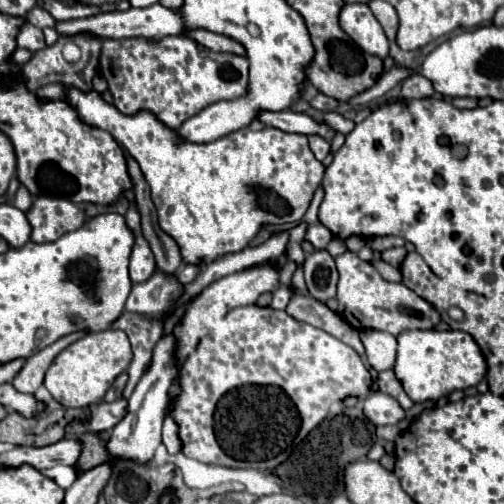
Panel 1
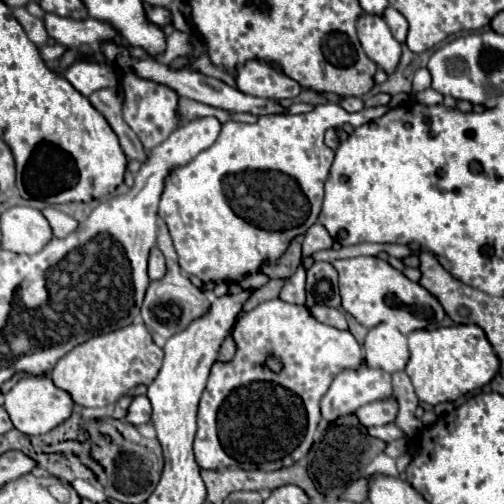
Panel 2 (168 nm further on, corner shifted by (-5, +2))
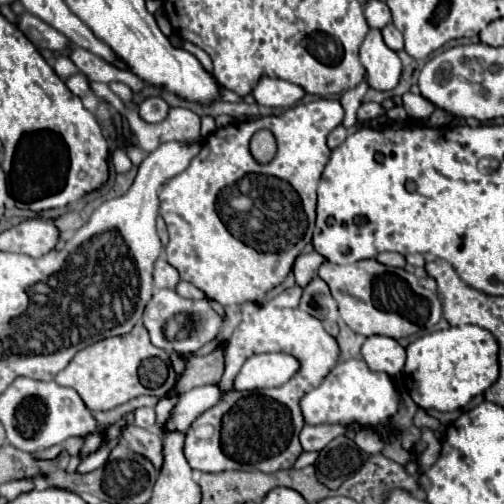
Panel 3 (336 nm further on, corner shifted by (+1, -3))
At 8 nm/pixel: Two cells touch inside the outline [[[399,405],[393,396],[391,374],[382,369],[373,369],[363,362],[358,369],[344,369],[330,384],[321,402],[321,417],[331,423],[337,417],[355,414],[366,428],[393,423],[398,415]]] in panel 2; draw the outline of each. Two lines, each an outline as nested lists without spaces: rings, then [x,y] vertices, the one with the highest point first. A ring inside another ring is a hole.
[[[363,362],[358,369],[344,369],[330,384],[321,402],[321,417],[331,423],[337,417],[355,414],[367,403],[393,396],[391,374]]]
[[[394,396],[367,403],[357,409],[355,415],[366,428],[393,423],[398,415],[399,405]]]

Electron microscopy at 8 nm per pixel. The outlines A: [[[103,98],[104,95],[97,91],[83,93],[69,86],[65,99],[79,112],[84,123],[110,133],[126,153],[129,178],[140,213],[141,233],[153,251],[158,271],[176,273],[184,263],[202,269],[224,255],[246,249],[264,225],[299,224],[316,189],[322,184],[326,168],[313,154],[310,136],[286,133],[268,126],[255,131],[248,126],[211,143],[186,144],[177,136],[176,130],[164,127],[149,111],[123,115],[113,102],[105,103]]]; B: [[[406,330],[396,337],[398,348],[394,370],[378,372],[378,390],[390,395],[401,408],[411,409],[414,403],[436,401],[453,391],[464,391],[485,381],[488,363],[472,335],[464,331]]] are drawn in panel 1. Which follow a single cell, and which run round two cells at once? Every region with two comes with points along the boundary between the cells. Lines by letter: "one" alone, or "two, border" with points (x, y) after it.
A: two, border (126, 153), (139, 165), (149, 187), (158, 225), (178, 247), (183, 263)
B: two, border (394, 370), (393, 372), (404, 392), (413, 403)

